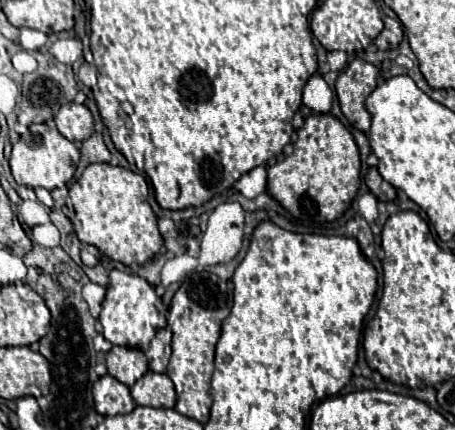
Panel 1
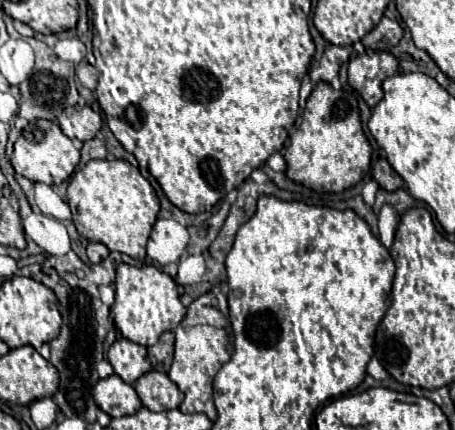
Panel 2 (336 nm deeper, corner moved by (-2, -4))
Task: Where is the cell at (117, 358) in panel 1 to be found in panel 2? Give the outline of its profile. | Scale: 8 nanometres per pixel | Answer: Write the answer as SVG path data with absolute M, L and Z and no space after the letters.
M126 338L116 340L110 346L108 360L114 368L114 374L118 374L122 380L128 380L128 384L134 384L142 374L152 370L150 360L146 356L146 348Z

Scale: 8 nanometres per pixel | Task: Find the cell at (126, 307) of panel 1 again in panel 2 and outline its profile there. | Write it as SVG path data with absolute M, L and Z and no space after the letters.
M120 264L116 268L116 300L112 304L112 314L116 328L124 338L148 348L156 344L162 332L174 330L180 324L180 320L186 316L186 308L180 302L176 282L156 266L150 264L134 268Z

